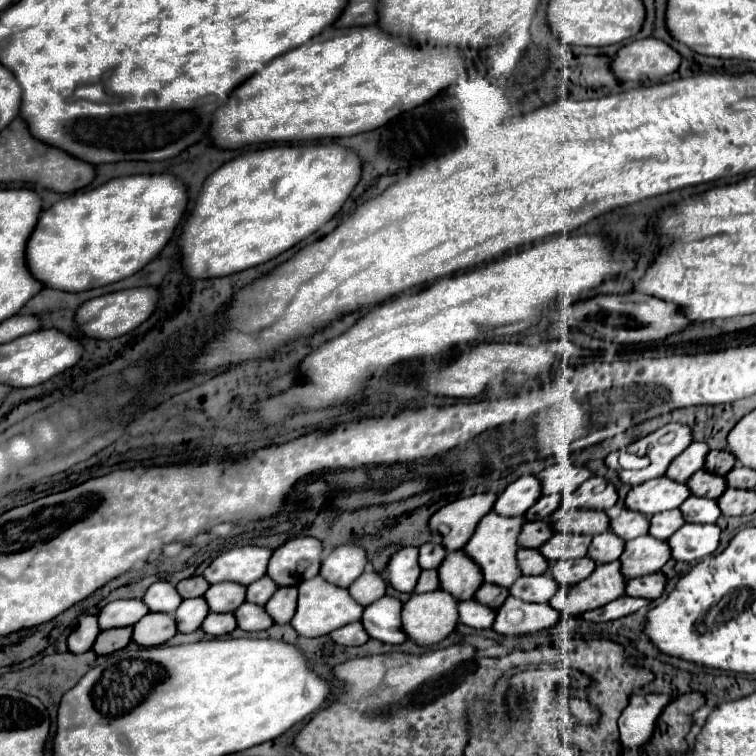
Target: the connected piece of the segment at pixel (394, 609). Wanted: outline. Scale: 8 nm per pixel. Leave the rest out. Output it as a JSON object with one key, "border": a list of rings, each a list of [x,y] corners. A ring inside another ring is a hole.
{"border":[[[384,596],[366,606],[362,624],[370,638],[388,644],[402,644],[406,640],[406,634],[402,632],[402,602],[398,598]]]}

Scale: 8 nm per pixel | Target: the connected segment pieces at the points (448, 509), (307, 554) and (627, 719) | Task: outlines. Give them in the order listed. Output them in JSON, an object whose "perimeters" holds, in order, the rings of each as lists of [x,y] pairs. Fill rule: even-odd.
{"perimeters":[[[[484,492],[484,494],[474,494],[474,496],[454,500],[444,508],[440,508],[430,518],[430,528],[434,532],[438,530],[440,524],[443,524],[444,548],[448,552],[462,550],[468,538],[474,534],[478,522],[492,510],[494,502],[496,502],[494,492]]],[[[298,536],[282,544],[274,550],[270,564],[268,564],[268,576],[274,578],[278,586],[296,586],[306,578],[314,578],[320,572],[320,554],[322,554],[322,542],[312,536]],[[306,560],[308,568],[298,568],[298,564]]],[[[638,692],[630,698],[630,704],[618,718],[620,740],[624,748],[642,748],[650,742],[652,732],[656,728],[656,720],[662,710],[670,704],[672,696],[668,694],[650,694]]]]}

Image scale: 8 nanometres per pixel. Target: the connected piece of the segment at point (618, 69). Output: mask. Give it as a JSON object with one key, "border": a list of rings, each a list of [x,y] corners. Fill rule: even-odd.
{"border":[[[644,38],[626,44],[614,58],[612,68],[622,80],[654,82],[678,70],[682,56],[664,40]]]}

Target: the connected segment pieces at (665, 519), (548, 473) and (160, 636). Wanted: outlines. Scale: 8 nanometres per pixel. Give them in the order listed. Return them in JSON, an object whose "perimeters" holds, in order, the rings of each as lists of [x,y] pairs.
{"perimeters":[[[[670,510],[670,512],[662,512],[662,514],[654,514],[652,522],[650,522],[650,534],[658,540],[668,540],[674,532],[678,532],[682,526],[686,524],[682,512]]],[[[554,464],[544,468],[538,478],[542,484],[542,494],[552,494],[552,492],[572,492],[576,490],[584,480],[588,480],[592,472],[584,466],[574,466],[574,464]]],[[[150,612],[138,624],[134,624],[134,642],[140,646],[158,646],[168,642],[178,632],[176,618],[172,614]]]]}

